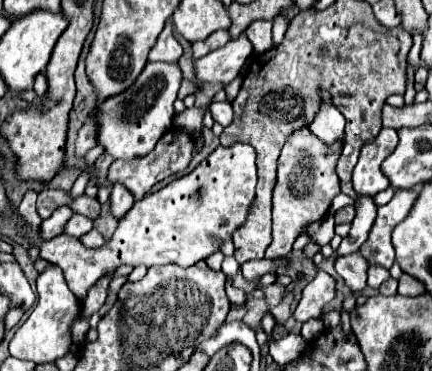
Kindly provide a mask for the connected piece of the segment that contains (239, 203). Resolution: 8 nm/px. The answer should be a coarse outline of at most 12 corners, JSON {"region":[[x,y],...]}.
{"region":[[247,143],[145,195],[113,237],[31,239],[83,301],[121,265],[191,267],[231,241],[257,187]]}

